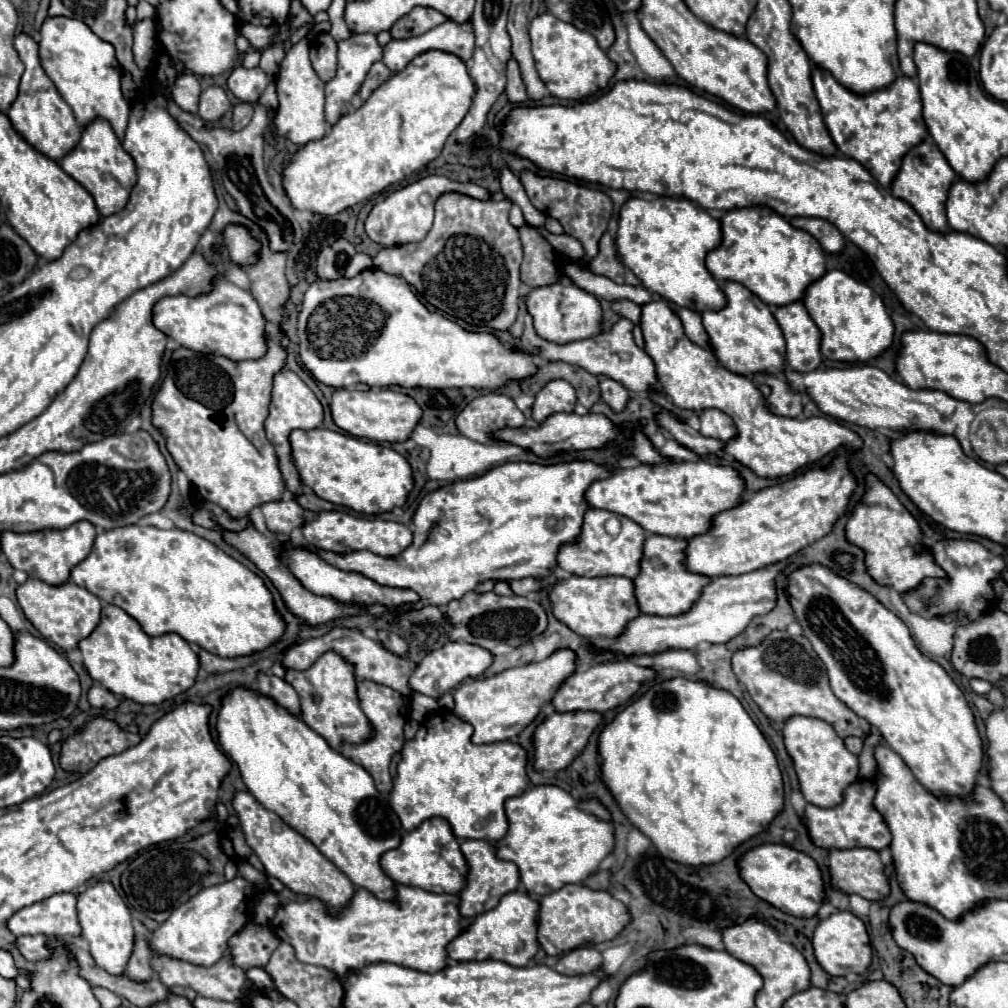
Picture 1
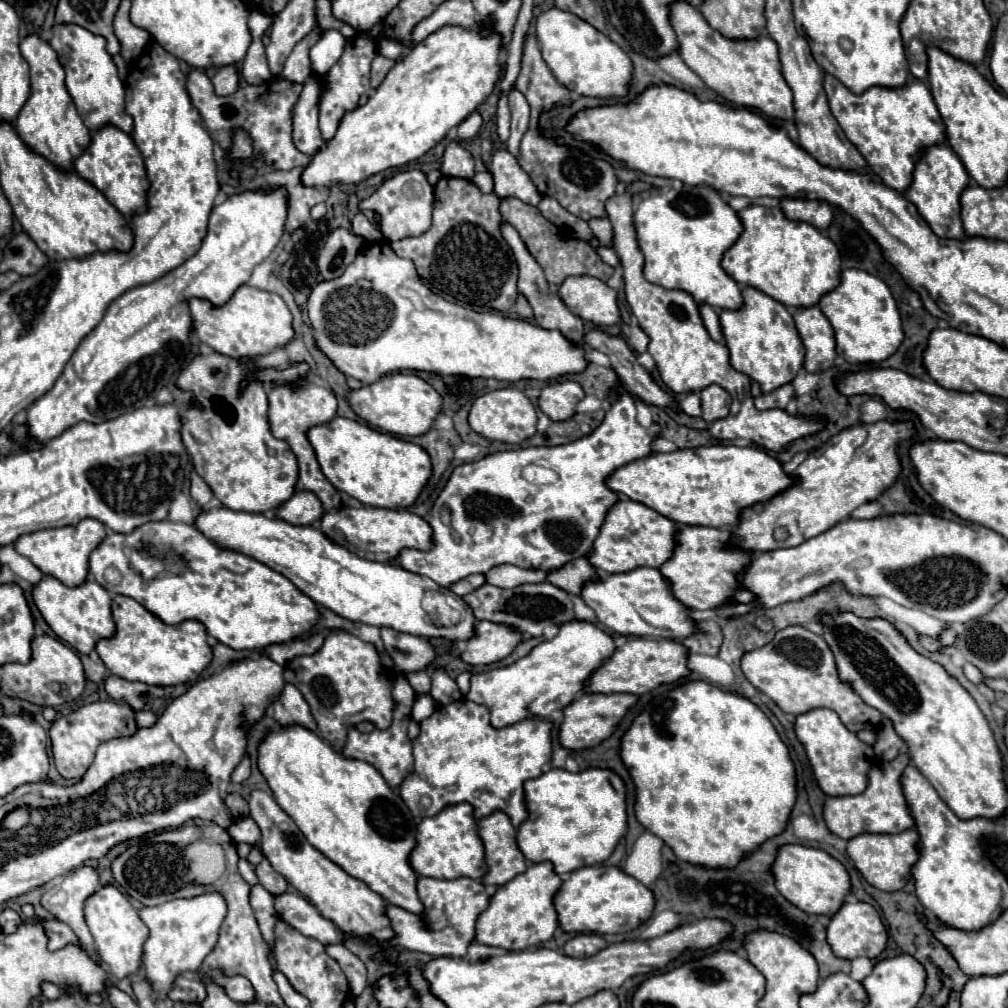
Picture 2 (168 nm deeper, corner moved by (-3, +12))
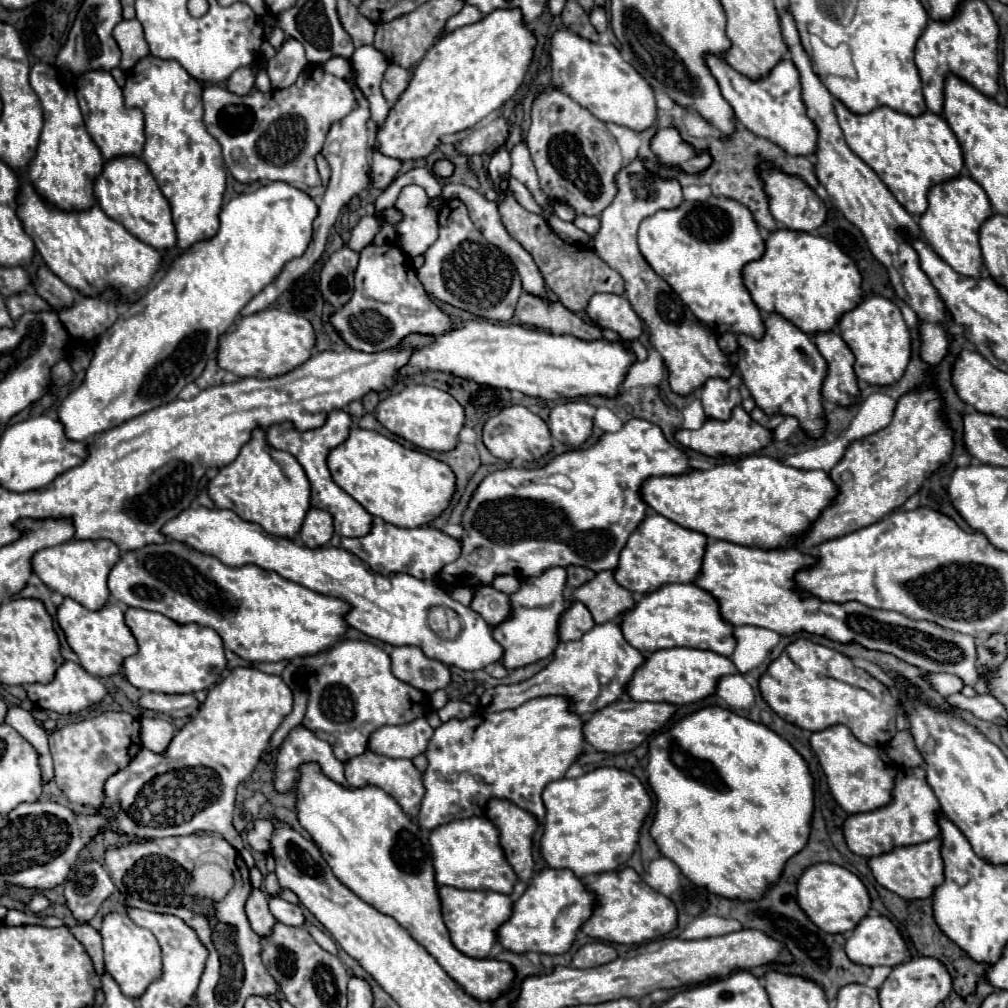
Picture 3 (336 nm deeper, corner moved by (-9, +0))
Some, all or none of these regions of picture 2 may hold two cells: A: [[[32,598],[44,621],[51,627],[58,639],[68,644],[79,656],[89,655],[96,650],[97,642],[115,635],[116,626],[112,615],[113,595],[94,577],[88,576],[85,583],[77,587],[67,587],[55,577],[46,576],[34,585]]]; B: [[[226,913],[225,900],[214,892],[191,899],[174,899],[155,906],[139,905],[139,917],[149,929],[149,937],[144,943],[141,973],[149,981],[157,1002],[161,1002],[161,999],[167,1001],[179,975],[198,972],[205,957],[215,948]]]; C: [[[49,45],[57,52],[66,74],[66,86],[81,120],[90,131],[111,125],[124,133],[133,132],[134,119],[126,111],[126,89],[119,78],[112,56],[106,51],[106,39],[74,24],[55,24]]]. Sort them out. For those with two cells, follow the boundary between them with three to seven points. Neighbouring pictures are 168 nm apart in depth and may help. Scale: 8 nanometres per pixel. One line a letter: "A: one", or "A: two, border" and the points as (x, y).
A: one
B: one
C: one

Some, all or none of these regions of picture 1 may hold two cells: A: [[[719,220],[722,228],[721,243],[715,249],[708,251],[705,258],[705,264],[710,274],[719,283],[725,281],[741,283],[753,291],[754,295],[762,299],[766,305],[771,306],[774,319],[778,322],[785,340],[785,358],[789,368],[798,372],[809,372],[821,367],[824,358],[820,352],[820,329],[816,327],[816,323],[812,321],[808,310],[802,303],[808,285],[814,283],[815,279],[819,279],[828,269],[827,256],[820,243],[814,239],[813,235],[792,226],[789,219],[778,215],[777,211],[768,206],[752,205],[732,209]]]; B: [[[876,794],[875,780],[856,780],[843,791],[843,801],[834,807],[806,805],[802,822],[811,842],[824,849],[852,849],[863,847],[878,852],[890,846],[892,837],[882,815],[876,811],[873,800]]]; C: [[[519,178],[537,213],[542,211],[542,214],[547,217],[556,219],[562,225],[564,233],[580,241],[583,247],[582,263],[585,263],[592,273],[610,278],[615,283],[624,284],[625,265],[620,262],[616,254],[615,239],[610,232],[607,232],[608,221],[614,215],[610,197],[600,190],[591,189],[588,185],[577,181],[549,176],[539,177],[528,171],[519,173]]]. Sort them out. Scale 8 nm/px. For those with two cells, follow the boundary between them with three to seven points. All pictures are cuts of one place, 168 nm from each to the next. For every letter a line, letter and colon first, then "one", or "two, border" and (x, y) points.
A: two, border (801, 300), (795, 299), (792, 302), (781, 304), (772, 309)
B: one
C: two, border (606, 232), (598, 241), (597, 255), (585, 264)

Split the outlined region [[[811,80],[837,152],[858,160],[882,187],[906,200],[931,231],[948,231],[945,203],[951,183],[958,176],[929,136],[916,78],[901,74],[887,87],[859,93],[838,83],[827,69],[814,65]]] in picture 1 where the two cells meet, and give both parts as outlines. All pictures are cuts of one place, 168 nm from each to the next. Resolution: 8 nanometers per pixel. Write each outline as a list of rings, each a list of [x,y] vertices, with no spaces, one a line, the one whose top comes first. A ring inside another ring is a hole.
[[[814,65],[811,80],[824,124],[837,152],[858,160],[882,187],[889,189],[891,180],[902,166],[903,155],[929,136],[916,78],[901,74],[887,87],[859,93],[838,83],[827,69]]]
[[[926,136],[920,143],[914,144],[906,155],[903,155],[902,166],[891,180],[889,191],[898,199],[906,200],[906,203],[916,210],[931,231],[944,232],[949,230],[945,206],[947,192],[951,183],[954,183],[957,178],[957,174],[948,164],[946,157],[939,151],[934,139]]]

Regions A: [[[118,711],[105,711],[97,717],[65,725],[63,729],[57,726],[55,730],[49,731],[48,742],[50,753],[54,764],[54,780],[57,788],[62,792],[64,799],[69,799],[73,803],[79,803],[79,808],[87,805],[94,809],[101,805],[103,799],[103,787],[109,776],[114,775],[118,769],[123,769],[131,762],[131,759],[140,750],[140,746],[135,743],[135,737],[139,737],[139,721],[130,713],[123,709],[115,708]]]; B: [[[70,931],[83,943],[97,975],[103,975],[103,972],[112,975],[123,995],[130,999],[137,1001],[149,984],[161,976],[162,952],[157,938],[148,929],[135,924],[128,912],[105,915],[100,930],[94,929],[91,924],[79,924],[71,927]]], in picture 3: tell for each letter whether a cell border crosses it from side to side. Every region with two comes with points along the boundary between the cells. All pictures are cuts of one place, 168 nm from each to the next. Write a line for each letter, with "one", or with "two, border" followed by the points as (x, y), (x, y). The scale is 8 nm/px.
A: one
B: two, border (100, 930), (103, 951), (104, 971)

